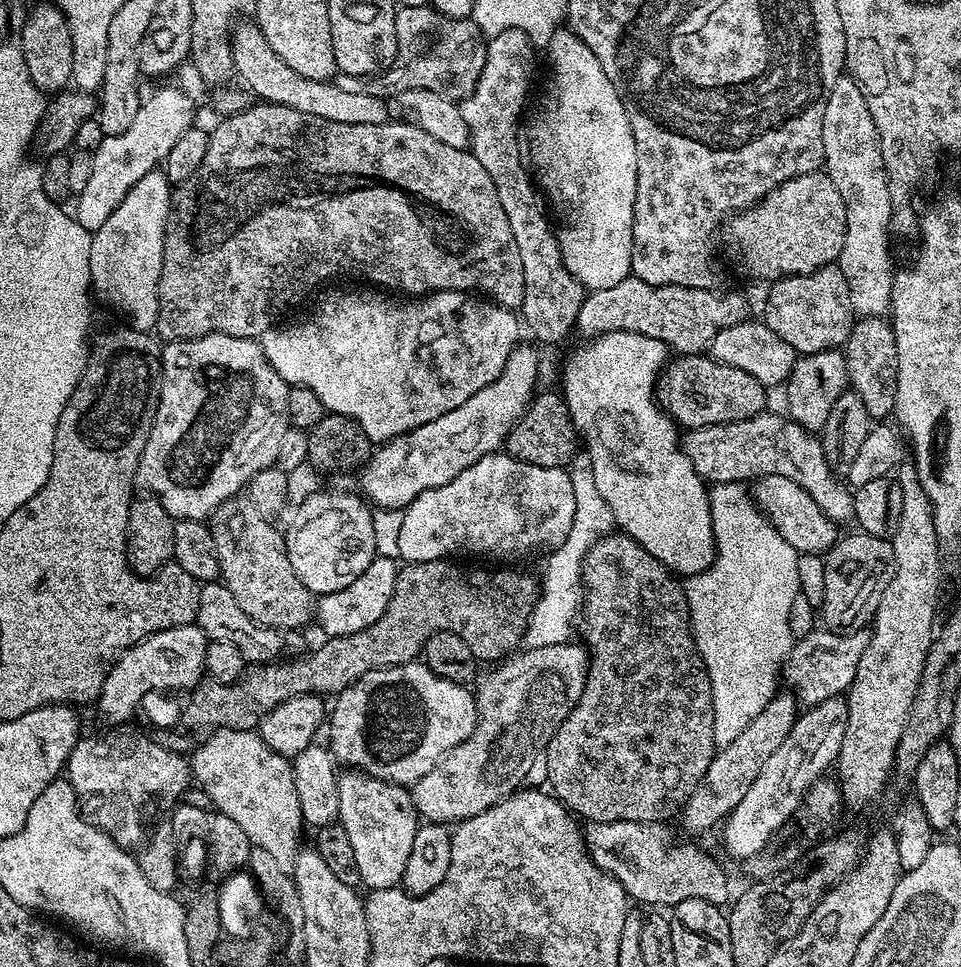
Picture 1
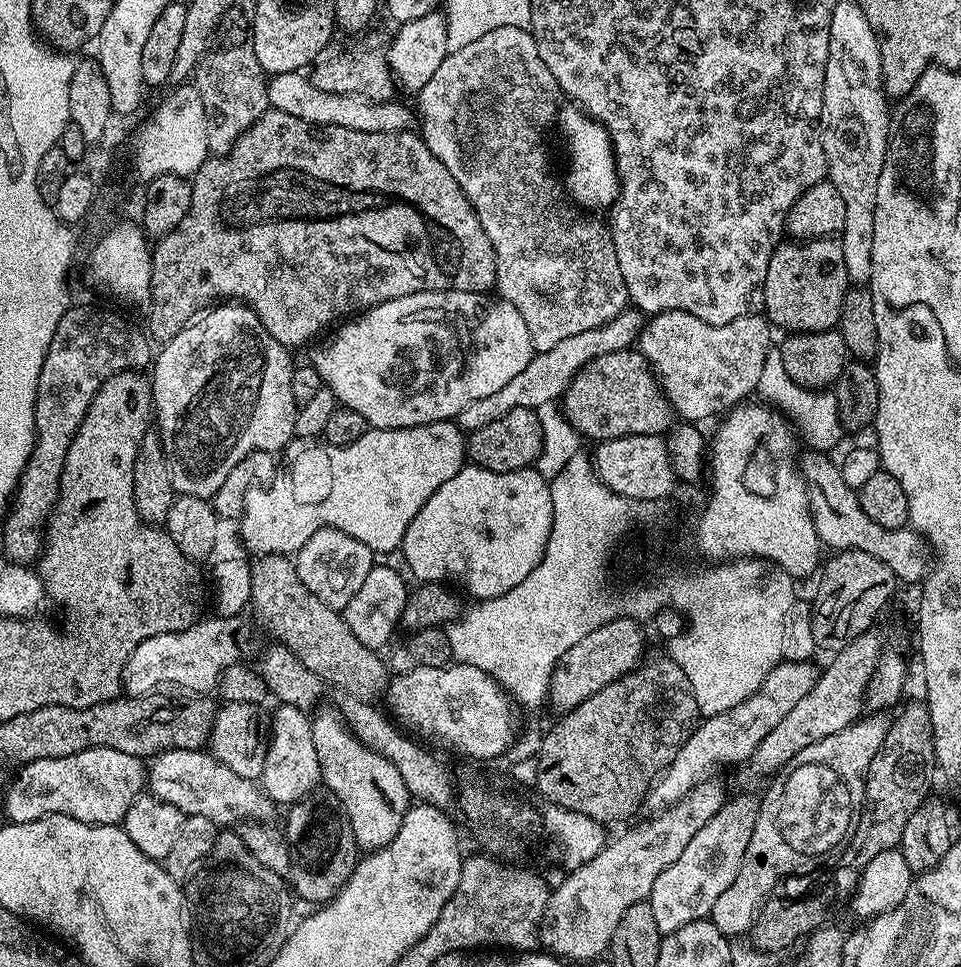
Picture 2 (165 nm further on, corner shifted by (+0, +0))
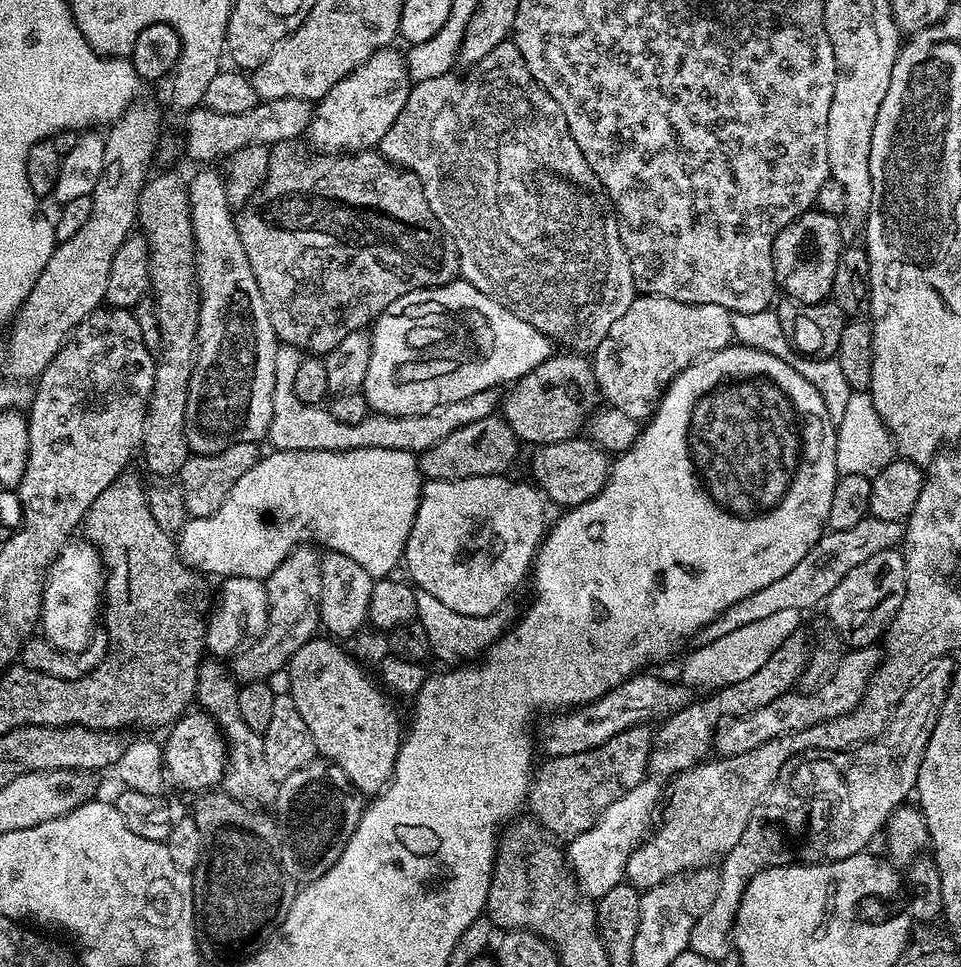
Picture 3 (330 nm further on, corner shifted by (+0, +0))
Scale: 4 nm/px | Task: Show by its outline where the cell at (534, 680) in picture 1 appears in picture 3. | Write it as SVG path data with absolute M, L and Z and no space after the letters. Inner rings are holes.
M874 515L865 516L862 522L850 526L841 532L825 531L820 541L808 551L806 558L790 570L790 574L778 578L778 582L770 582L770 586L762 586L762 590L756 590L738 602L730 606L719 616L713 618L709 624L698 633L698 640L701 645L714 642L742 626L750 626L750 622L762 622L762 618L770 618L770 614L779 614L781 610L794 610L795 612L807 613L807 608L815 604L823 605L828 599L830 590L854 570L854 566L862 566L866 558L874 558L874 554L893 551L904 539L905 525L899 520L886 522Z

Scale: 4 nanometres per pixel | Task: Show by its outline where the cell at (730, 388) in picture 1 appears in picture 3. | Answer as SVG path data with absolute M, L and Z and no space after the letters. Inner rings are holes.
M584 354L562 355L549 356L503 393L503 418L510 430L514 430L516 439L525 445L543 446L579 437L601 403L600 388L589 357Z

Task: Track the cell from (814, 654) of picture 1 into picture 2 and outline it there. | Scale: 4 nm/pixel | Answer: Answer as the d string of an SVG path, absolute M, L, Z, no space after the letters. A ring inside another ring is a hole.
M784 660L769 670L760 687L745 700L722 714L701 719L682 746L682 750L678 750L674 762L656 777L655 784L649 788L646 797L646 808L649 808L649 813L659 814L665 808L677 804L694 786L713 775L716 764L743 765L747 762L762 742L762 738L766 738L766 734L770 734L770 730L774 730L774 726L778 726L778 722L786 718L786 714L790 714L790 709L803 696L810 694L810 686L814 686L818 675L818 668L814 665L815 663L807 660Z

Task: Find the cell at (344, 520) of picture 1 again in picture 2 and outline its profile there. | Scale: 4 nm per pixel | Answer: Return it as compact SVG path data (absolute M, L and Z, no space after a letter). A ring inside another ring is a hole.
M320 528L302 546L299 552L295 553L294 563L298 570L298 578L326 606L342 610L358 594L358 589L362 587L362 582L366 582L366 574L374 566L374 554L358 538L350 538L337 528Z

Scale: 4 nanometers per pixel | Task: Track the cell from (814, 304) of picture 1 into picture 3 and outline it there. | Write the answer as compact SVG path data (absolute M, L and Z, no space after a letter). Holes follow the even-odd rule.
M809 210L804 212L797 220L790 222L774 238L774 250L772 251L772 261L774 262L774 274L779 291L787 299L796 300L800 304L823 304L832 295L834 286L834 274L838 274L838 258L843 254L846 241L840 237L841 221L835 216L826 214L819 210Z

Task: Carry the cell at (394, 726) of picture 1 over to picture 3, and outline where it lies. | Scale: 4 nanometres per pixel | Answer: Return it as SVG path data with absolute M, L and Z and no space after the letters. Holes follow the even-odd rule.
M637 674L617 688L611 688L607 694L591 704L581 704L580 707L563 714L553 715L549 719L553 720L544 728L543 755L551 758L594 750L626 730L652 722L648 720L659 721L661 718L673 716L690 703L689 689L683 683L667 684L656 676L648 675L652 674Z

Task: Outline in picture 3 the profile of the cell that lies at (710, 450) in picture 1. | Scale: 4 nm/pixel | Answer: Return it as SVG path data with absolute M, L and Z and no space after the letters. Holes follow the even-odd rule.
M586 438L559 440L537 447L535 452L531 479L551 503L553 500L554 503L561 504L561 509L577 508L582 502L597 496L608 485L609 453Z

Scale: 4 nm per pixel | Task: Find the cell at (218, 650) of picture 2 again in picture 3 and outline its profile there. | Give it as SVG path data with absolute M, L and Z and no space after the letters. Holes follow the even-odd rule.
M301 546L293 548L291 554L281 562L278 570L274 570L266 581L268 590L268 624L263 632L251 641L243 650L237 651L231 657L230 672L237 681L247 682L249 680L267 681L268 676L275 672L283 673L287 669L288 661L293 654L308 640L317 635L320 623L320 599L322 598L322 574L320 573L321 553L312 546Z

